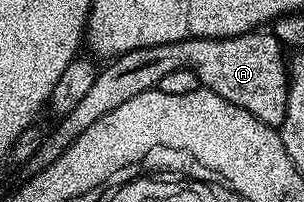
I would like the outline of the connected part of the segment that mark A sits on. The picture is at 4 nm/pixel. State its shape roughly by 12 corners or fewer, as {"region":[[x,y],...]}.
{"region":[[267,30],[115,56],[59,116],[25,176],[94,121],[189,71],[201,88],[279,128],[285,48]]}

